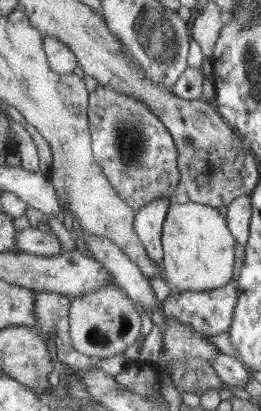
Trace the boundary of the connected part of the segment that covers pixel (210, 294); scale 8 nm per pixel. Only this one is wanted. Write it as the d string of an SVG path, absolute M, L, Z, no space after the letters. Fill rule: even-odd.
M235 279L221 288L203 292L179 291L172 288L170 295L161 302L161 312L165 313L166 317L185 323L197 332L205 333L207 336L217 336L231 328L232 314L237 304L238 294Z

